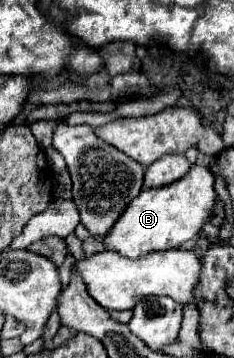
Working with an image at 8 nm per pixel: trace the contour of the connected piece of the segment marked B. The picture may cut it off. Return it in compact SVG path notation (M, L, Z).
M193 165L183 179L171 185L157 189L143 189L141 195L129 203L125 213L113 225L111 233L103 237L103 245L131 259L153 251L179 249L185 241L201 233L205 223L211 221L215 199L217 193L211 171L205 165Z

